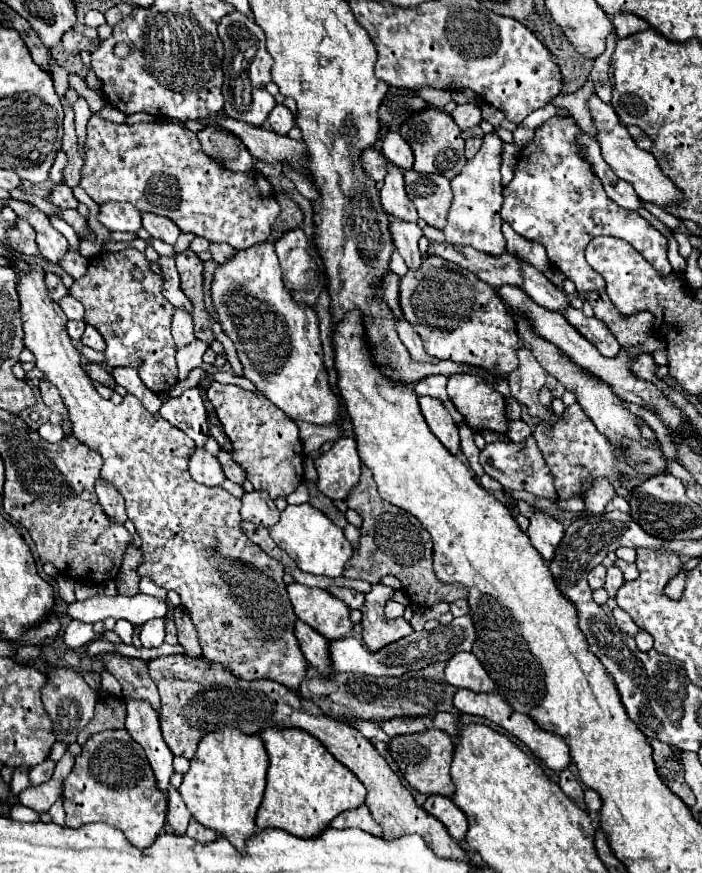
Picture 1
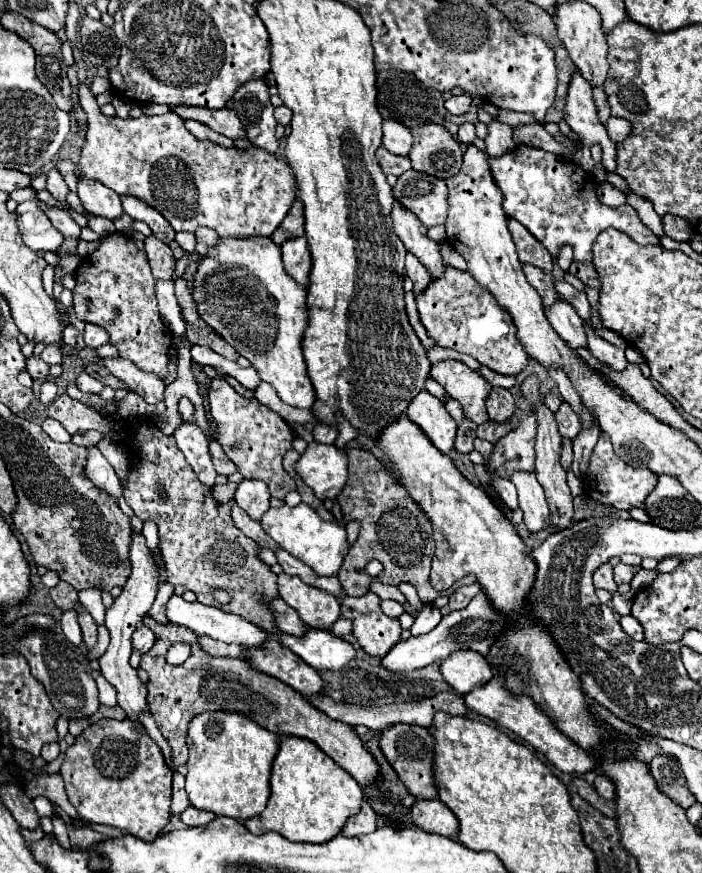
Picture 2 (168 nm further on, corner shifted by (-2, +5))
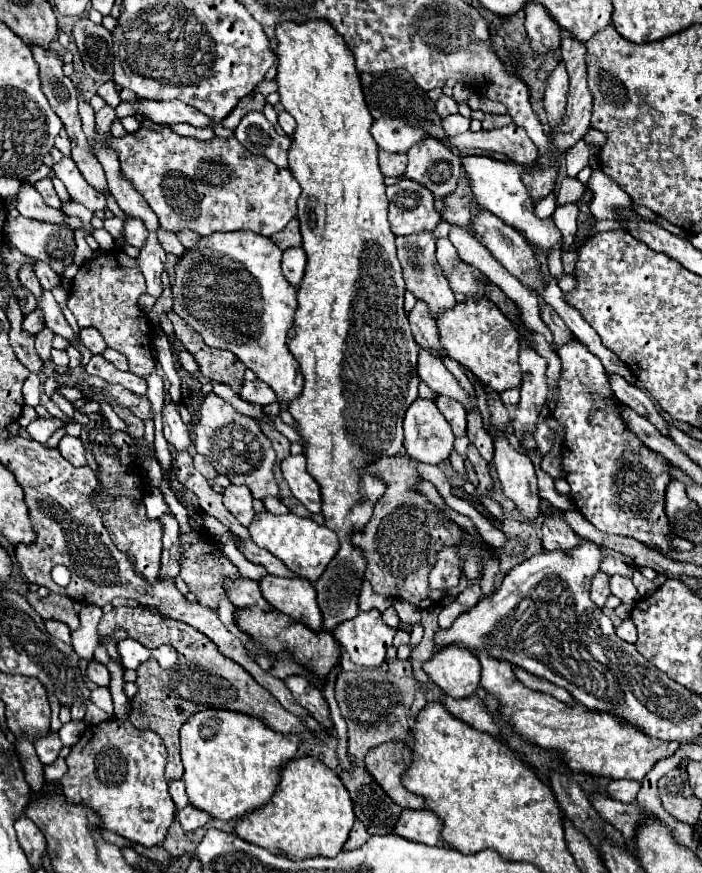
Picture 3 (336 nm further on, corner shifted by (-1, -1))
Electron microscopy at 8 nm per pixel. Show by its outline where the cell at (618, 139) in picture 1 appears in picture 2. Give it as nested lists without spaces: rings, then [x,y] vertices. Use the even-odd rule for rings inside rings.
[[[574,74],[574,80],[570,82],[564,120],[568,122],[572,132],[580,136],[582,144],[586,144],[588,148],[594,144],[600,146],[602,164],[606,166],[608,172],[616,172],[616,168],[618,168],[616,142],[608,136],[606,124],[600,122],[590,84],[580,74]]]

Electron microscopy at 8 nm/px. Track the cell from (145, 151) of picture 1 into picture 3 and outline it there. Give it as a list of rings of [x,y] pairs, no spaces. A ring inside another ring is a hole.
[[[165,126],[159,132],[141,128],[125,138],[111,138],[111,146],[119,150],[123,176],[143,194],[165,230],[189,228],[201,236],[253,230],[271,236],[297,214],[301,188],[293,174],[273,166],[267,158],[249,154],[235,136],[201,142],[177,136]]]

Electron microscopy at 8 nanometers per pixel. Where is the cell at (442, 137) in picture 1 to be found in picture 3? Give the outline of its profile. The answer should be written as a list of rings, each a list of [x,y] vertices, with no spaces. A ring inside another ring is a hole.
[[[425,138],[415,144],[407,156],[409,164],[405,168],[405,178],[423,184],[435,198],[445,198],[457,188],[457,180],[463,172],[461,158],[439,140]]]

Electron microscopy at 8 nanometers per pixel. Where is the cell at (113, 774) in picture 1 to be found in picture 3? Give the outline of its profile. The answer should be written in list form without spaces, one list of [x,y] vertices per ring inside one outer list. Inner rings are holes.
[[[113,720],[87,726],[81,740],[71,748],[71,754],[67,756],[69,770],[59,780],[59,784],[63,786],[63,792],[69,802],[93,808],[101,816],[105,828],[125,836],[131,842],[149,848],[165,840],[165,834],[171,822],[175,820],[175,804],[167,792],[167,780],[163,776],[165,764],[167,764],[167,748],[159,734],[151,730],[137,730],[129,720],[125,722]]]

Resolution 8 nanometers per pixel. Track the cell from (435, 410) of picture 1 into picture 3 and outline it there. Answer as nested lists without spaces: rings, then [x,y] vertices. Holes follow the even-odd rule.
[[[417,398],[403,420],[405,452],[425,464],[439,464],[449,458],[453,448],[453,432],[445,418],[441,418],[433,400]]]

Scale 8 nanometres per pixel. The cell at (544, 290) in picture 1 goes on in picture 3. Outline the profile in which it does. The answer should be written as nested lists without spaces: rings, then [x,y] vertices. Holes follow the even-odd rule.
[[[577,340],[569,342],[557,350],[561,358],[561,376],[557,382],[557,406],[551,410],[551,418],[555,418],[565,428],[565,440],[561,446],[561,460],[563,460],[563,478],[571,486],[571,498],[577,510],[589,520],[597,530],[607,534],[631,536],[641,544],[659,550],[659,552],[675,552],[671,546],[671,528],[665,514],[665,488],[669,484],[669,466],[667,460],[649,450],[639,436],[627,426],[627,420],[621,416],[621,404],[615,398],[605,368],[585,346],[579,346]]]

